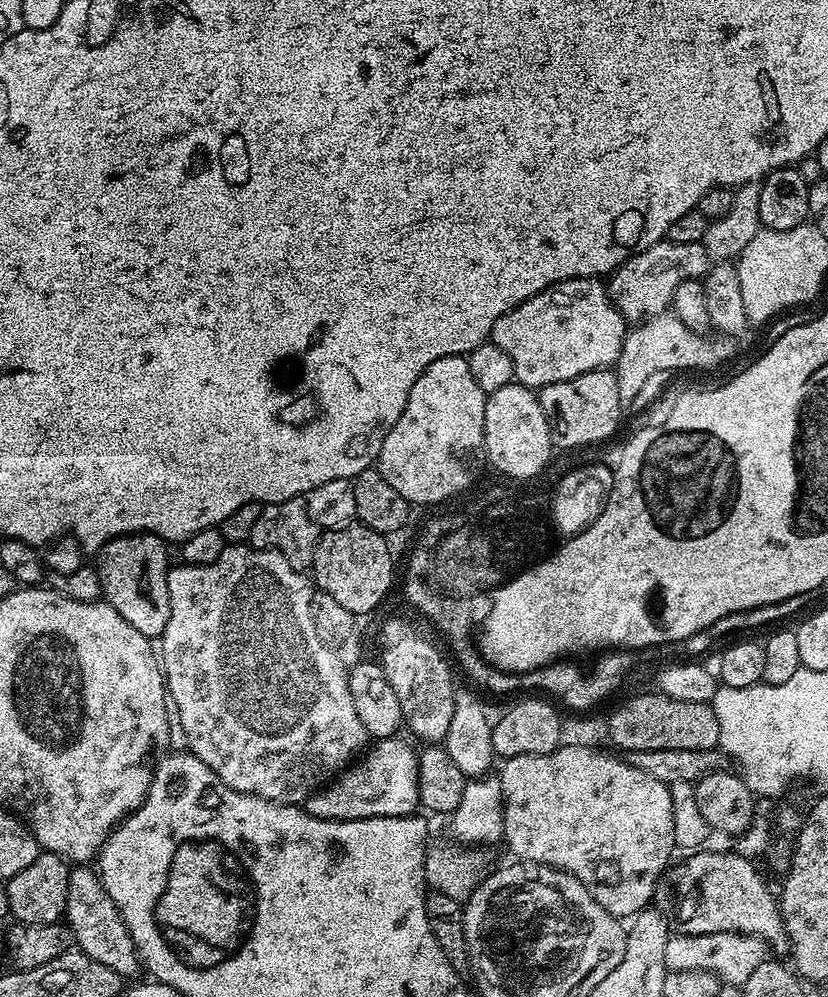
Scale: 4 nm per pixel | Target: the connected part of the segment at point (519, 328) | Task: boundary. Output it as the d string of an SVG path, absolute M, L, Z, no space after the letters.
M587 276L563 280L534 298L526 298L494 322L490 340L514 362L515 383L539 390L595 368L612 368L620 357L625 335L625 318L612 305L605 281Z

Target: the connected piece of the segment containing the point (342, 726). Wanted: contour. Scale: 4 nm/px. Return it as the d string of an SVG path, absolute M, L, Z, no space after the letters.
M247 543L228 544L222 550L222 554L218 558L218 562L207 564L206 566L187 566L169 567L168 570L168 589L170 590L170 618L166 622L166 630L164 635L158 640L158 656L162 661L162 671L164 673L164 682L166 691L170 697L171 707L178 713L182 720L182 729L185 730L186 742L188 743L187 751L193 752L196 758L202 762L206 762L207 768L212 771L213 777L219 783L230 786L234 792L245 792L248 796L261 796L263 800L271 800L280 806L300 806L304 801L312 795L313 792L323 789L337 774L345 771L348 759L363 746L366 741L366 733L362 726L362 721L358 719L358 710L354 710L354 698L350 694L350 682L348 681L349 669L344 668L344 664L340 661L341 653L337 649L326 646L318 638L318 633L314 631L314 618L312 617L312 593L313 585L310 583L309 577L305 575L301 569L290 566L290 562L286 562L286 558L281 552L272 552L269 548L254 548Z

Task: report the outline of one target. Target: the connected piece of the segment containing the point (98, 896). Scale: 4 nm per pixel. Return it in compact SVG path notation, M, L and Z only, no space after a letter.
M75 865L68 873L67 900L64 907L64 920L72 929L73 941L77 949L86 953L96 962L107 966L121 976L121 979L129 980L140 970L140 953L130 938L129 930L121 918L120 911L114 906L110 894L100 880L99 873L89 865Z

